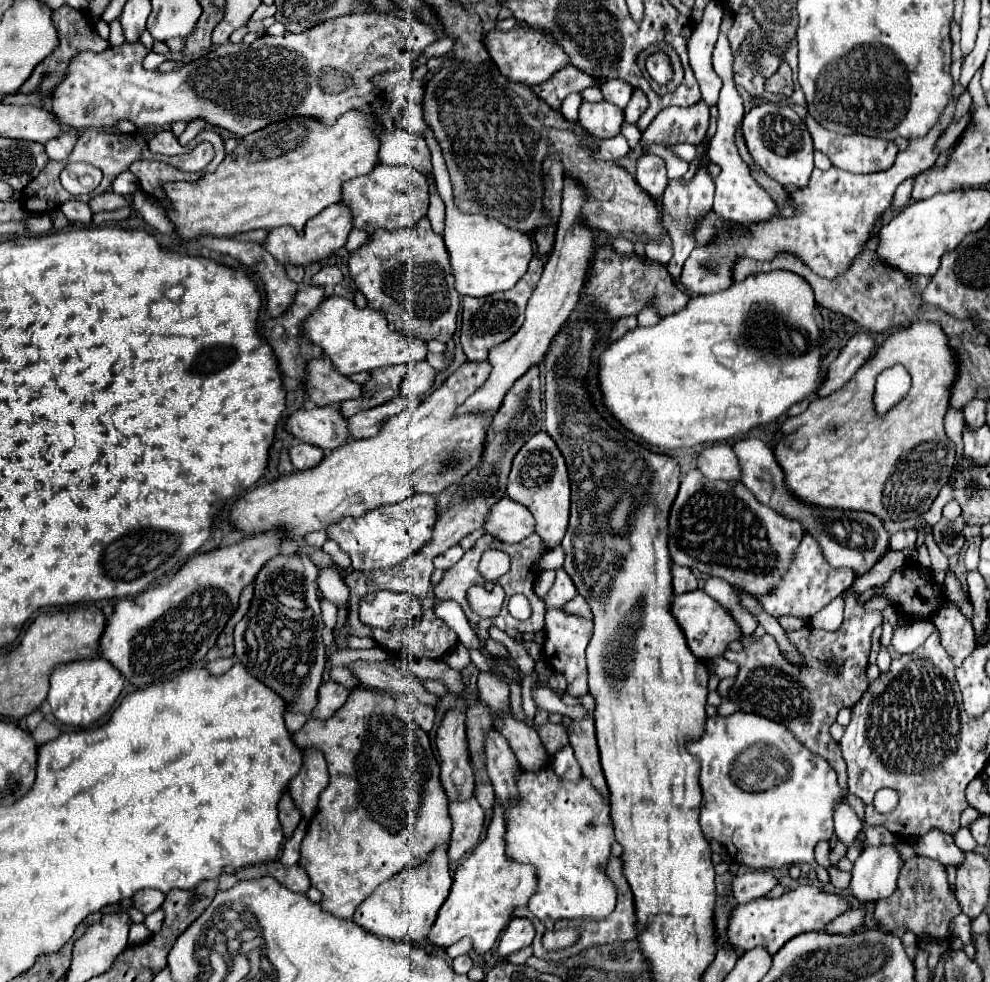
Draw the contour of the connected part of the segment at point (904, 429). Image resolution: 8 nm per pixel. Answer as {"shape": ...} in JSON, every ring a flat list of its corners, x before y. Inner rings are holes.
{"shape":[[917,320,907,328,901,328,885,338,881,346,873,352,855,376,835,394,827,398,815,398,809,408,781,426,781,442,775,444,775,456,785,470,787,488,805,502,823,506,823,508,841,508,841,510,865,510,881,520,903,522,925,514,939,490,949,482,951,470,955,466,955,444,947,438,943,430,943,418,949,408,951,388,955,384,959,370,959,360,949,346,949,340,943,328,931,320],[895,364,903,364,911,374,911,388,905,398,895,404,889,412,879,416,875,412,873,394,875,378]]}

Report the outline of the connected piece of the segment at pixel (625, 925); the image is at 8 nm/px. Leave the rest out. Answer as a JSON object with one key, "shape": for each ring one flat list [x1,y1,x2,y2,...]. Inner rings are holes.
{"shape":[[611,856,611,858,607,860,607,876,609,876,609,880,617,886,617,906,615,906,615,910,611,912,611,916,607,916,607,918,603,918,603,920,575,918,575,920,559,920,559,922,555,922,555,930,561,930,561,928,577,928,577,930,581,932,581,940,579,940,573,948,567,948,567,950,561,950,561,952,545,952,543,946,541,946,541,936,543,936,543,932,545,932,543,922,541,922,541,920,535,920,535,916,531,916,531,912,529,912,527,908,515,908,515,912,513,912,515,916,529,918,529,920,533,922,533,926,535,926,535,932,537,932,537,934,535,934,531,946,533,946,533,954,535,954,537,958,543,958,543,960,567,960,567,958,571,958,571,956,575,956,575,954,581,954,583,950,587,950,587,948,591,948,591,946,599,946,599,944,615,944,615,942,627,942,627,940,633,940,633,938,637,936,637,932,635,932,633,894,631,894,631,888,629,888,629,884,627,884,623,872,621,872,621,860,619,860,619,858]]}

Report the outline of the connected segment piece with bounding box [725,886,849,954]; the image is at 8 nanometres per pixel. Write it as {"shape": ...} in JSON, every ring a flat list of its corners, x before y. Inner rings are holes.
{"shape":[[799,886,795,890,785,892,779,898,757,898,747,904,739,904,735,912,731,912,725,942,731,948,739,948,739,950,765,946,769,954,775,954,795,934,823,932,825,926,847,908,849,908,847,900,837,894,825,894,815,886]]}

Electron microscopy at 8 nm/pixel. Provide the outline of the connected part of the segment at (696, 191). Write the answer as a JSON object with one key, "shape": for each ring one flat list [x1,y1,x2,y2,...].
{"shape":[[701,166,695,174,695,178,687,184,683,184,681,180,673,180,669,182,665,194,663,194,663,226,669,232,669,238,673,242,673,258,667,264,667,270,671,274,671,278,679,278,683,262,687,260,687,256,691,254,691,250,695,248,695,228,701,222,701,218,711,212,713,206,713,192,715,192,715,184,709,178,709,174,705,172,707,166]]}

